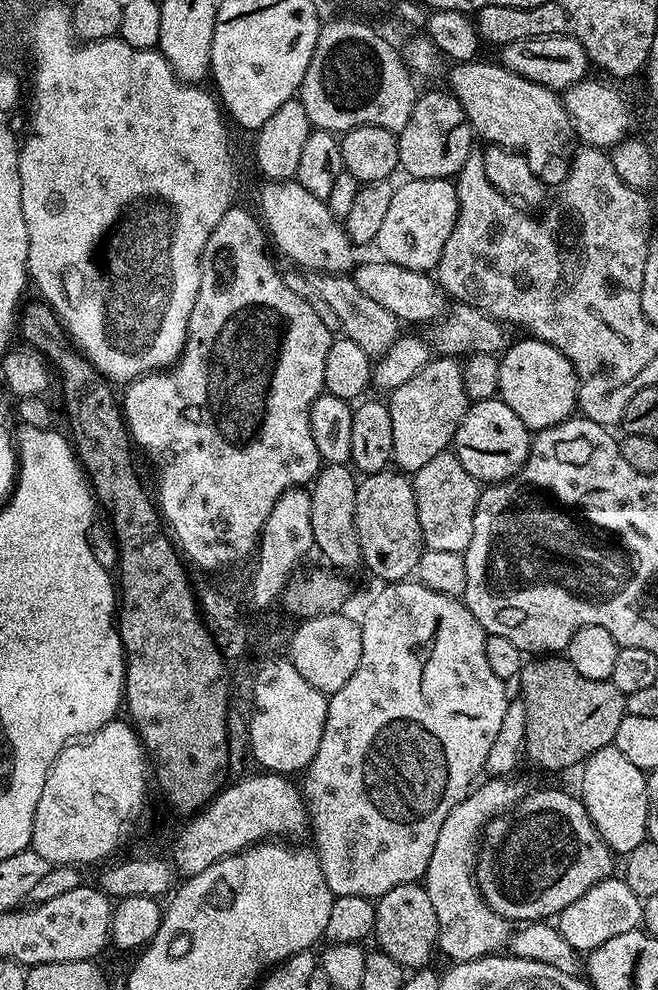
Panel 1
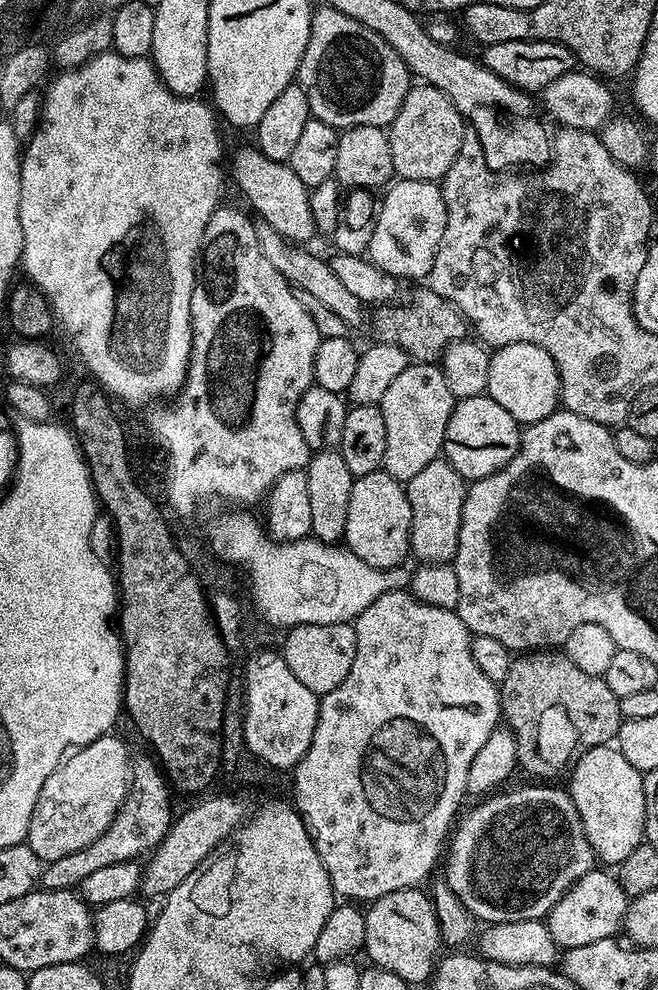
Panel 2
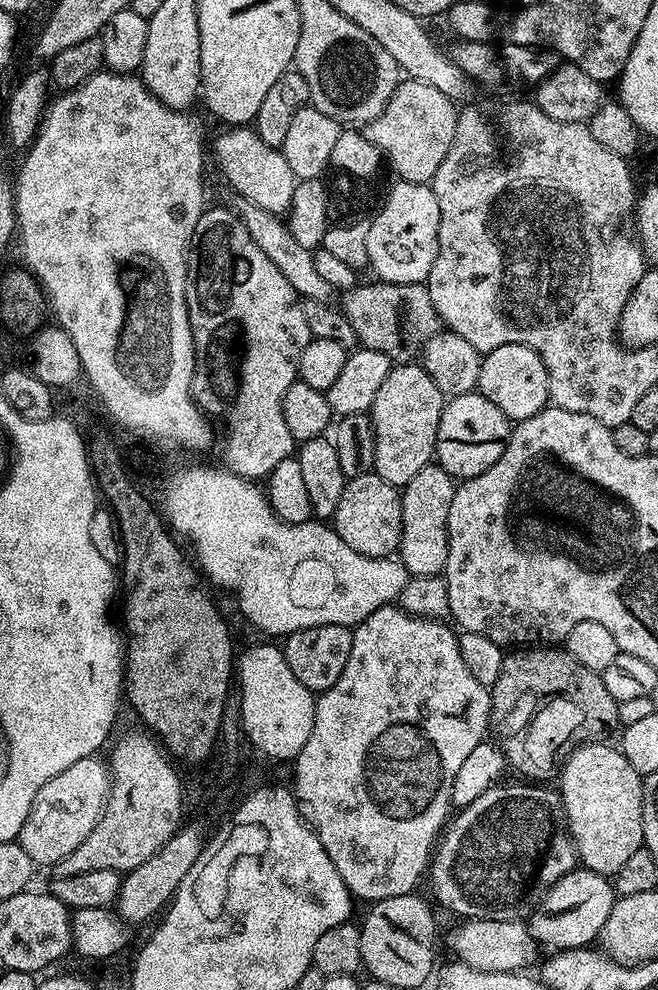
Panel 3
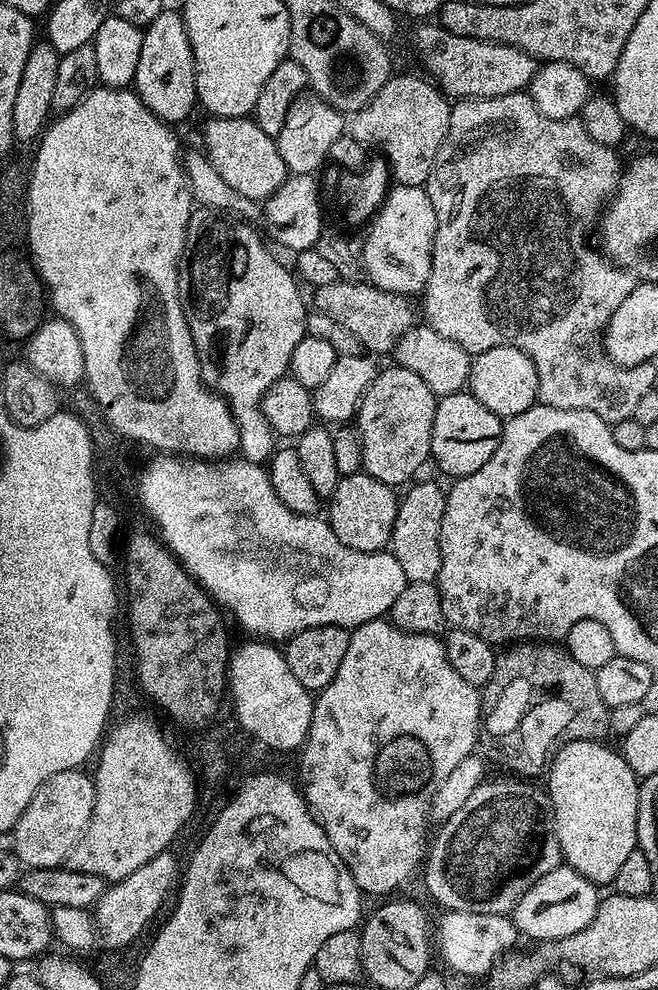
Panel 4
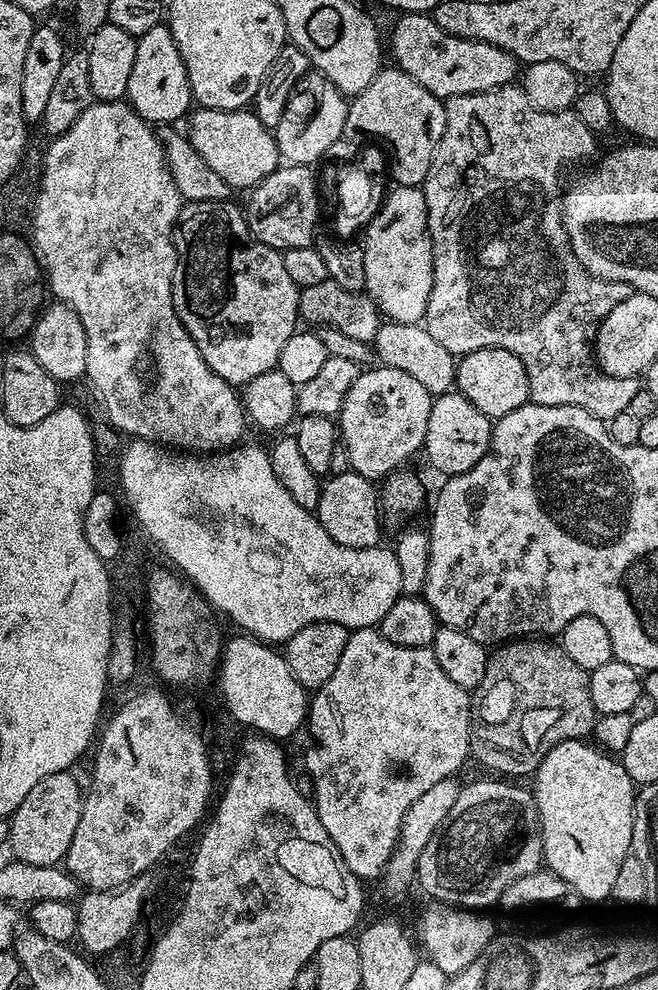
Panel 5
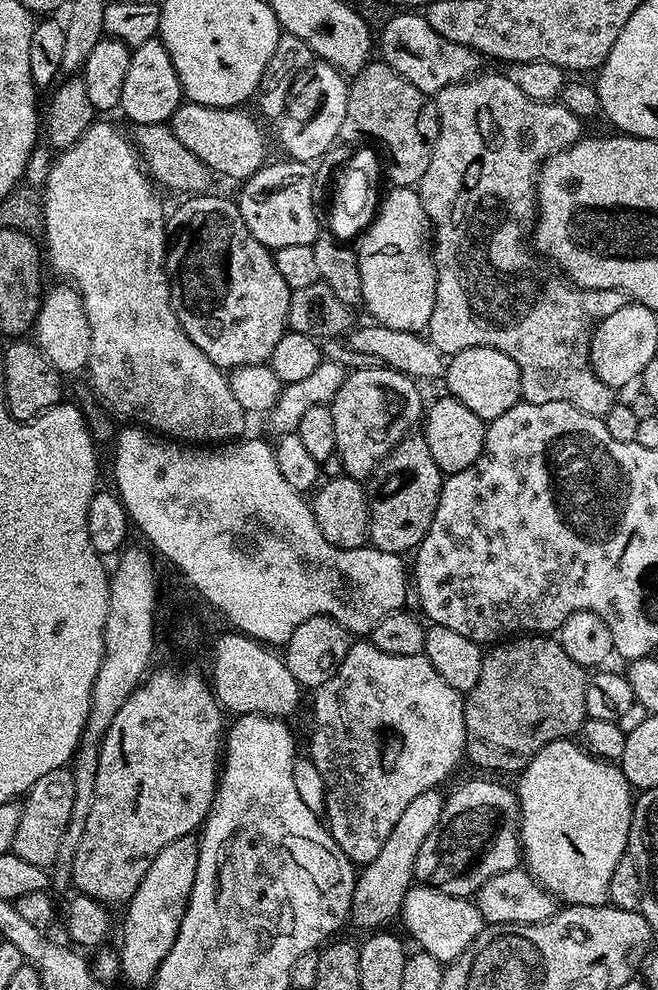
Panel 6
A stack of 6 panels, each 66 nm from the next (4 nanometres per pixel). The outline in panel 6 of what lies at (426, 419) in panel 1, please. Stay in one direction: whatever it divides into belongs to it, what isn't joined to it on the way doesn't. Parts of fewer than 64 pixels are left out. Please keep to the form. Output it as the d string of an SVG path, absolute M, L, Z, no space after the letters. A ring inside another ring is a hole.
M373 366L354 368L345 375L330 405L334 418L336 455L344 467L343 475L367 481L380 460L394 450L421 423L426 400L420 397L421 385L413 377L393 368Z

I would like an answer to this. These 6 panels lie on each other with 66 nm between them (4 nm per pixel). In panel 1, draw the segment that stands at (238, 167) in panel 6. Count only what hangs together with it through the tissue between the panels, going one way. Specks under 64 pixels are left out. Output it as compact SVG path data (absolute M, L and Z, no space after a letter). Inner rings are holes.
M295 179L283 182L264 182L260 188L260 212L267 235L276 248L288 260L293 260L300 270L313 268L313 273L334 272L348 274L353 271L354 245L343 223L310 190L297 184Z

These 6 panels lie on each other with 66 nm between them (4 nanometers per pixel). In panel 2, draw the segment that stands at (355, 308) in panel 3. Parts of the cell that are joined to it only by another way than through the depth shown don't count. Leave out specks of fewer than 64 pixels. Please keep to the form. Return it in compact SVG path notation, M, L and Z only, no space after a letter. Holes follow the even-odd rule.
M420 286L412 296L412 304L389 302L381 304L371 313L370 320L376 323L375 339L381 344L393 344L416 362L436 362L443 357L449 344L465 339L469 335L470 325L455 306L427 286Z

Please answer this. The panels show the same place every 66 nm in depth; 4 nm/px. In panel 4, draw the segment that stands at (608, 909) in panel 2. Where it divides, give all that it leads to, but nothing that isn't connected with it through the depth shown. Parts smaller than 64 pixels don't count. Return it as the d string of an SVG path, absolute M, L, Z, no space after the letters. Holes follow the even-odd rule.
M561 866L550 870L546 878L540 878L526 890L526 894L512 907L510 919L521 937L529 936L532 942L547 942L570 938L594 922L602 892L597 885L589 882L585 876L573 868Z

